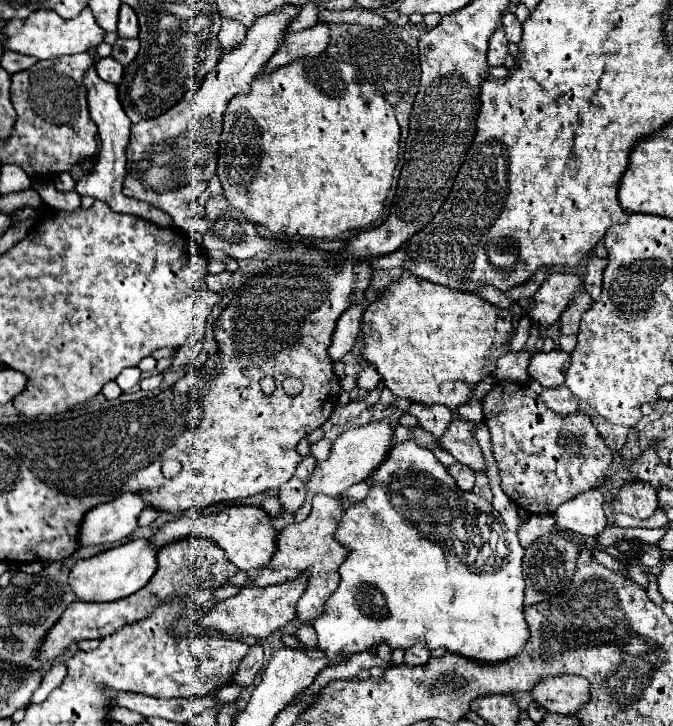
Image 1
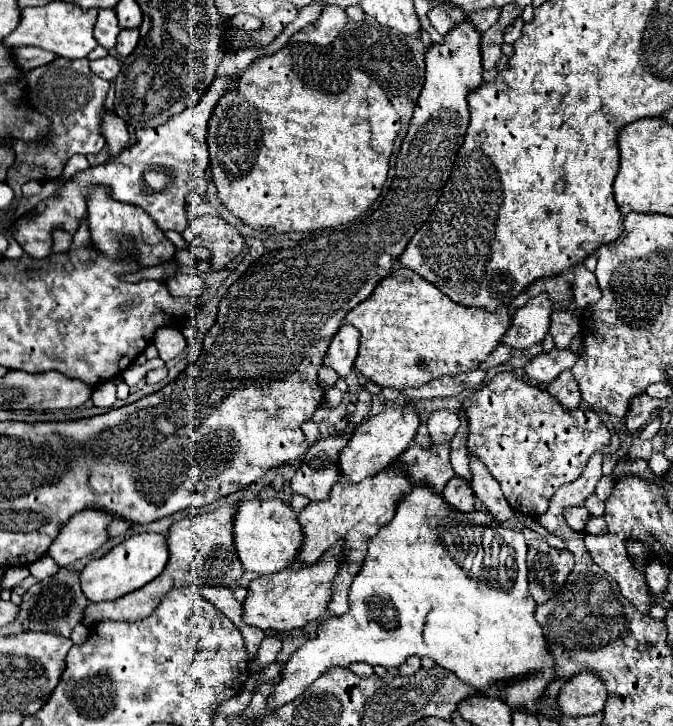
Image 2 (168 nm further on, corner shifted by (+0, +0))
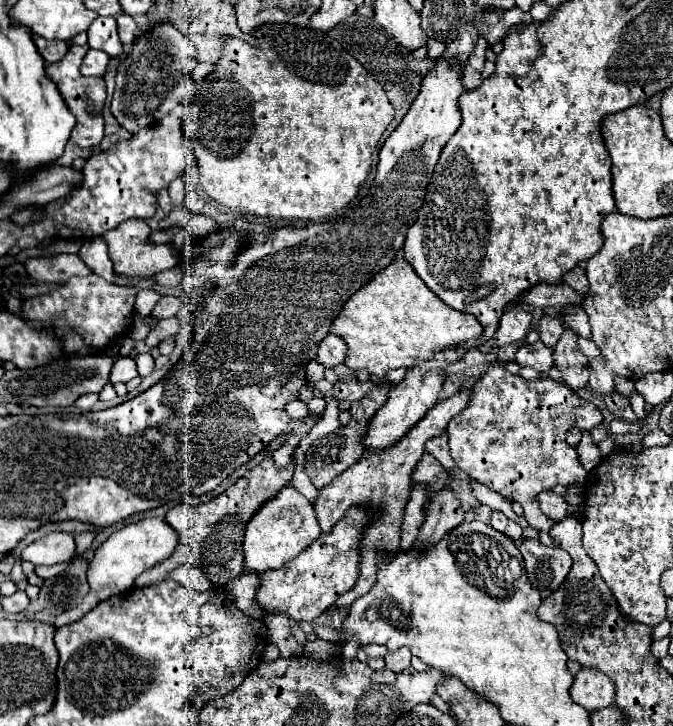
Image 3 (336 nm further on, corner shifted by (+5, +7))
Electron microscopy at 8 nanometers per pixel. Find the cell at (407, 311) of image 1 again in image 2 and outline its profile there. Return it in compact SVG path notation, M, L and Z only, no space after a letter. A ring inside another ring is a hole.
M408 268L394 270L388 278L384 278L374 292L360 302L346 322L360 330L360 352L354 366L378 386L388 386L396 390L404 388L420 388L430 380L436 380L446 374L462 374L466 370L478 368L482 360L500 344L502 336L510 328L508 312L486 312L486 308L466 308L462 304L454 304L448 296L418 276Z

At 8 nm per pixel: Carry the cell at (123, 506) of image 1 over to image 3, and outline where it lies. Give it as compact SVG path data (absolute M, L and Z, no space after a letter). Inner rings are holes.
M55 531L55 533L49 533L49 535L33 541L31 545L27 545L23 549L23 561L31 561L33 565L57 565L57 563L69 561L73 557L73 553L75 553L75 537L69 533Z

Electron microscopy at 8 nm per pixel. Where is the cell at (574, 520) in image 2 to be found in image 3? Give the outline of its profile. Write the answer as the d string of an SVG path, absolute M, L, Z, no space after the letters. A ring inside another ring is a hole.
M543 491L537 495L539 509L551 519L565 519L567 517L567 501L553 491Z

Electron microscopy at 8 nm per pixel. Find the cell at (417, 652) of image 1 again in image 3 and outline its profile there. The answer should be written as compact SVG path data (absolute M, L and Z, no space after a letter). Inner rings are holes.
M405 647L385 655L385 665L387 665L391 671L395 671L395 673L401 673L403 669L407 669L407 667L409 667L409 661L411 661L411 653L409 653L409 649L405 649Z

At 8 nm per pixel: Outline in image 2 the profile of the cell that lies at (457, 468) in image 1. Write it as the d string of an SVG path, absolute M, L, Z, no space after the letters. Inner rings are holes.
M454 476L454 478L448 480L442 496L456 510L462 510L462 512L472 512L474 510L474 492L470 488L470 482L460 478L460 476Z

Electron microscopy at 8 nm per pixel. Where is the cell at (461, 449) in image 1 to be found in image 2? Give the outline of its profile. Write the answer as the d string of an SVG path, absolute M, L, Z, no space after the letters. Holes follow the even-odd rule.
M468 454L468 458L470 458L470 472L472 472L470 486L472 486L474 494L486 504L486 508L494 514L494 518L498 522L510 520L514 516L514 510L502 496L498 480L494 480L494 476L490 476L490 472L486 472L486 466L482 464L482 460L478 460L478 456Z

